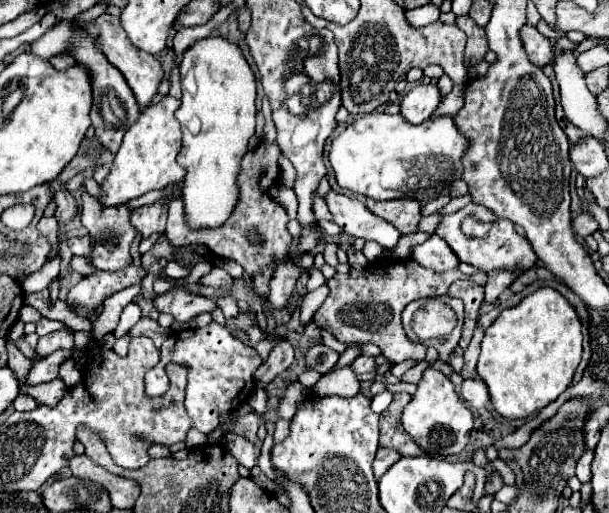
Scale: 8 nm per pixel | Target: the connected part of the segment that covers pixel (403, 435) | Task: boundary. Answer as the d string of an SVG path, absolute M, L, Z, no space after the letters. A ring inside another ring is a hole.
M396 393L390 407L380 413L380 447L396 449L402 457L418 457L424 455L424 451L414 443L414 439L404 431L400 423L400 415L408 401L408 393Z

